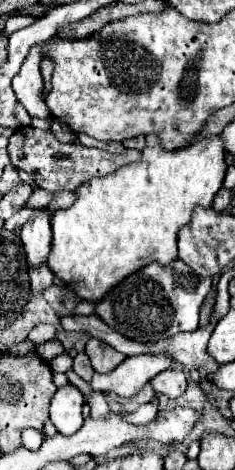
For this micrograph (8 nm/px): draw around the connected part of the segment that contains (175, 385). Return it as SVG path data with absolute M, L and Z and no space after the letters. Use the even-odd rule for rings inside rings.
M170 367L170 369L162 371L162 373L158 373L150 381L150 385L152 385L152 389L156 393L162 393L166 397L176 399L176 397L180 397L186 391L188 381L186 381L186 375L184 375L184 371L180 367Z

